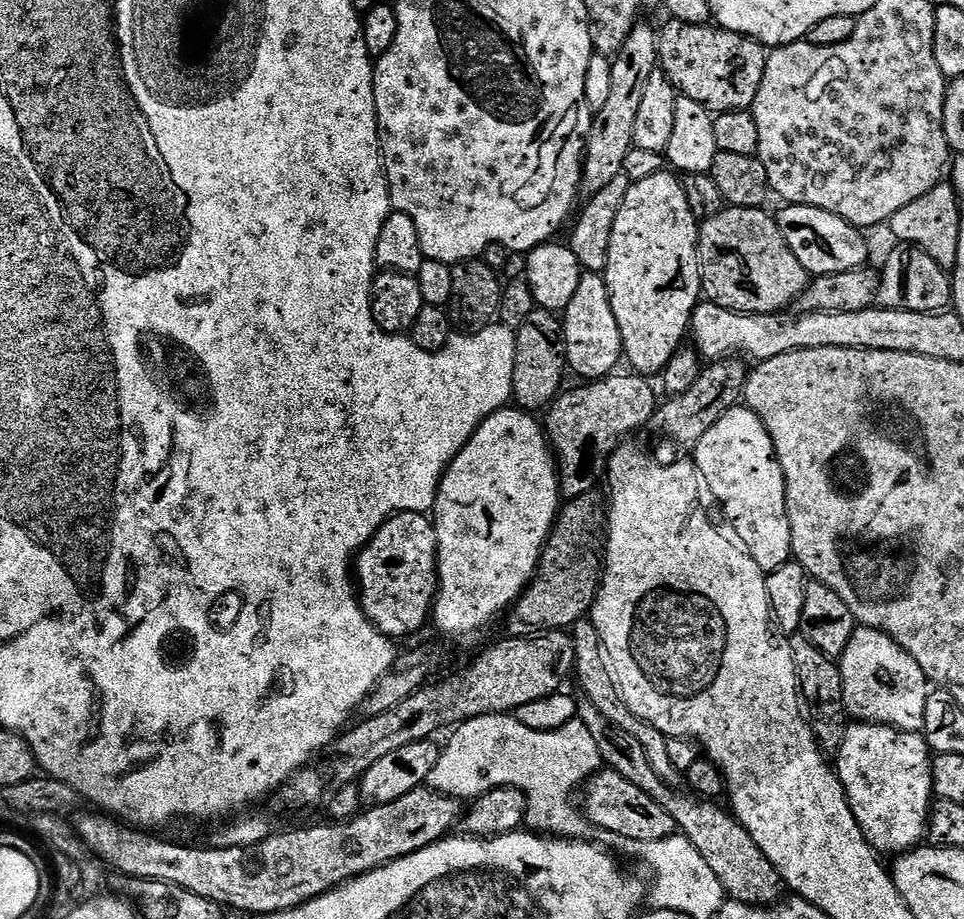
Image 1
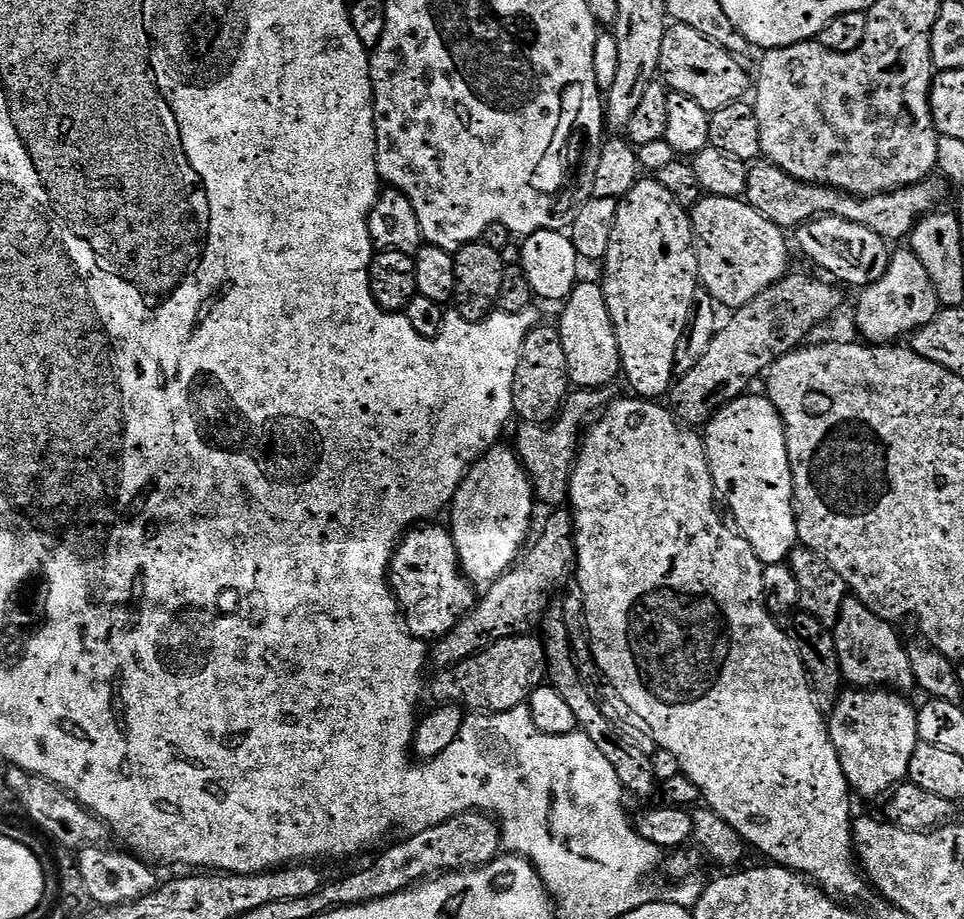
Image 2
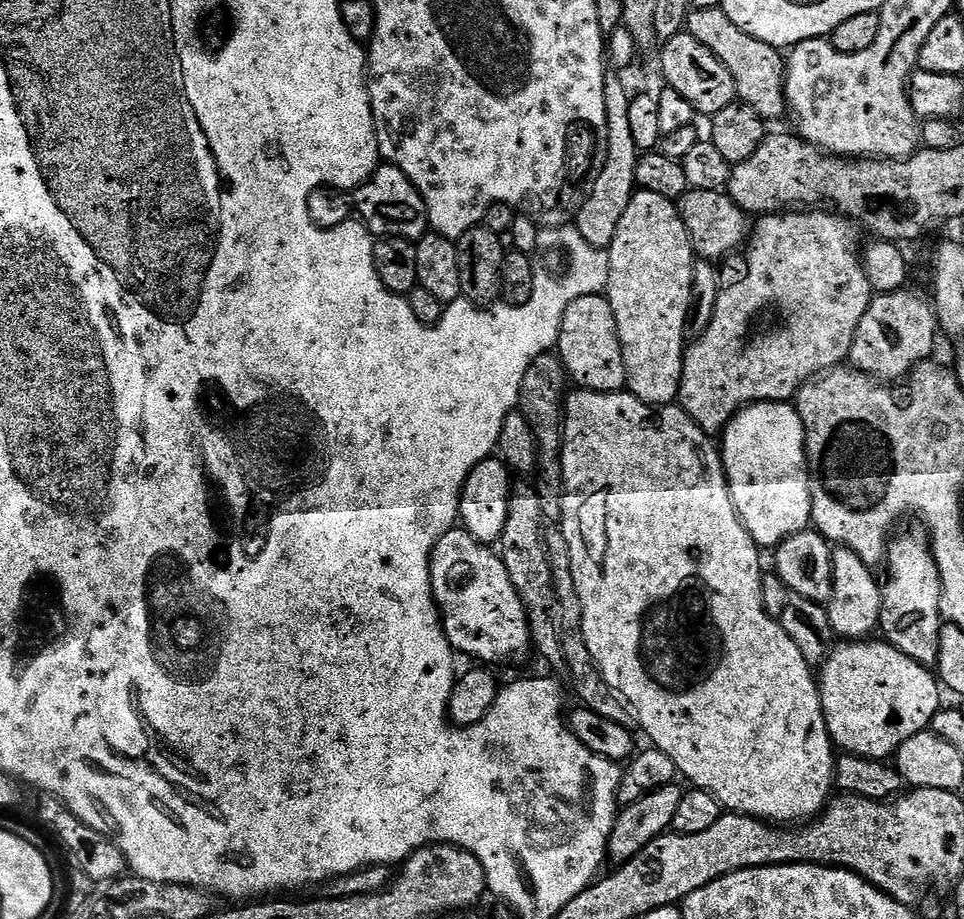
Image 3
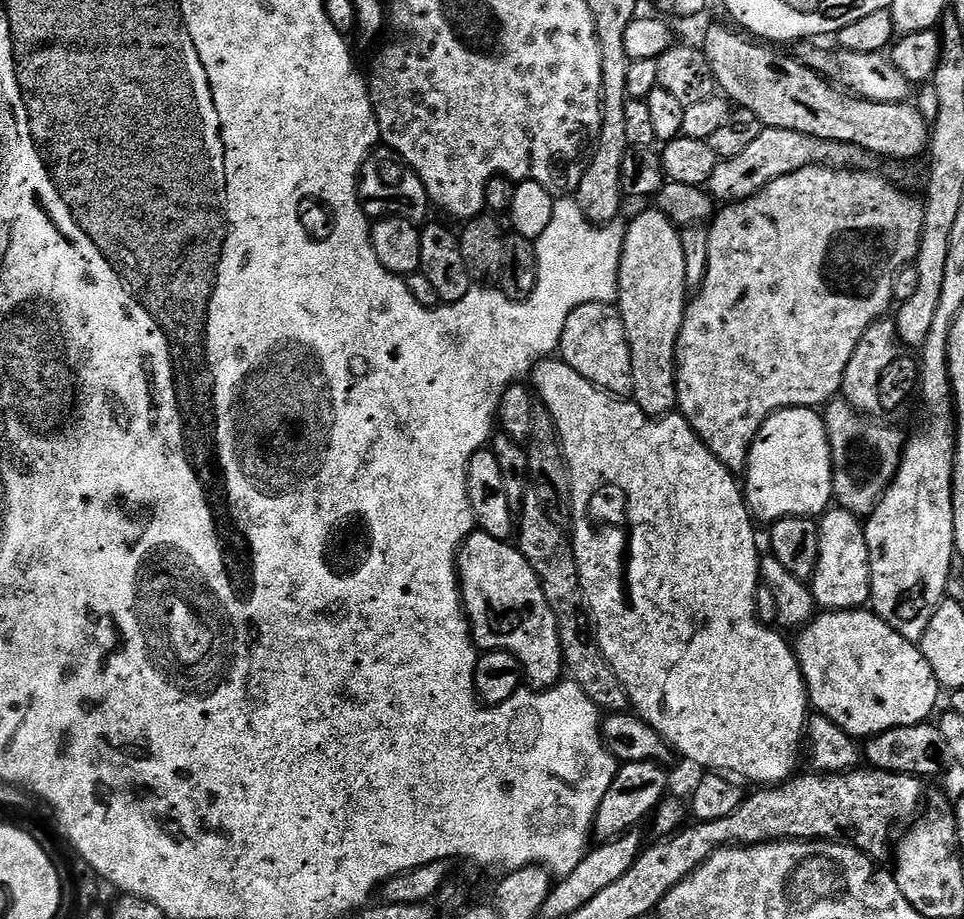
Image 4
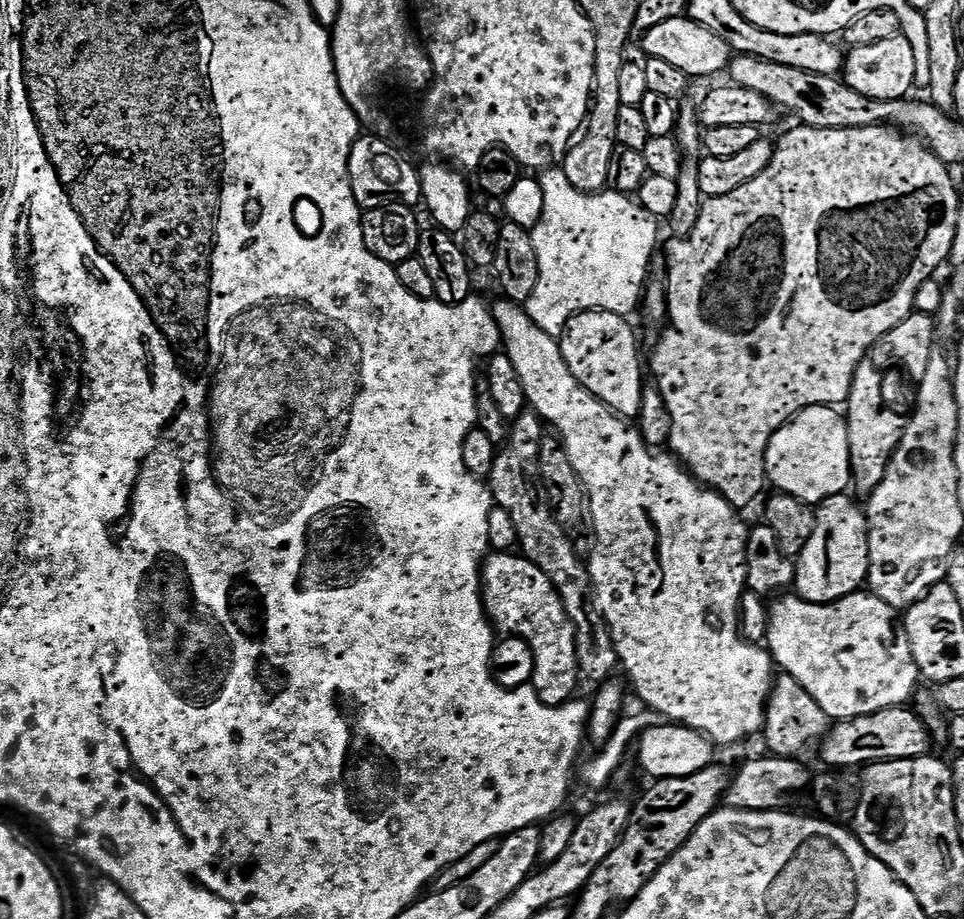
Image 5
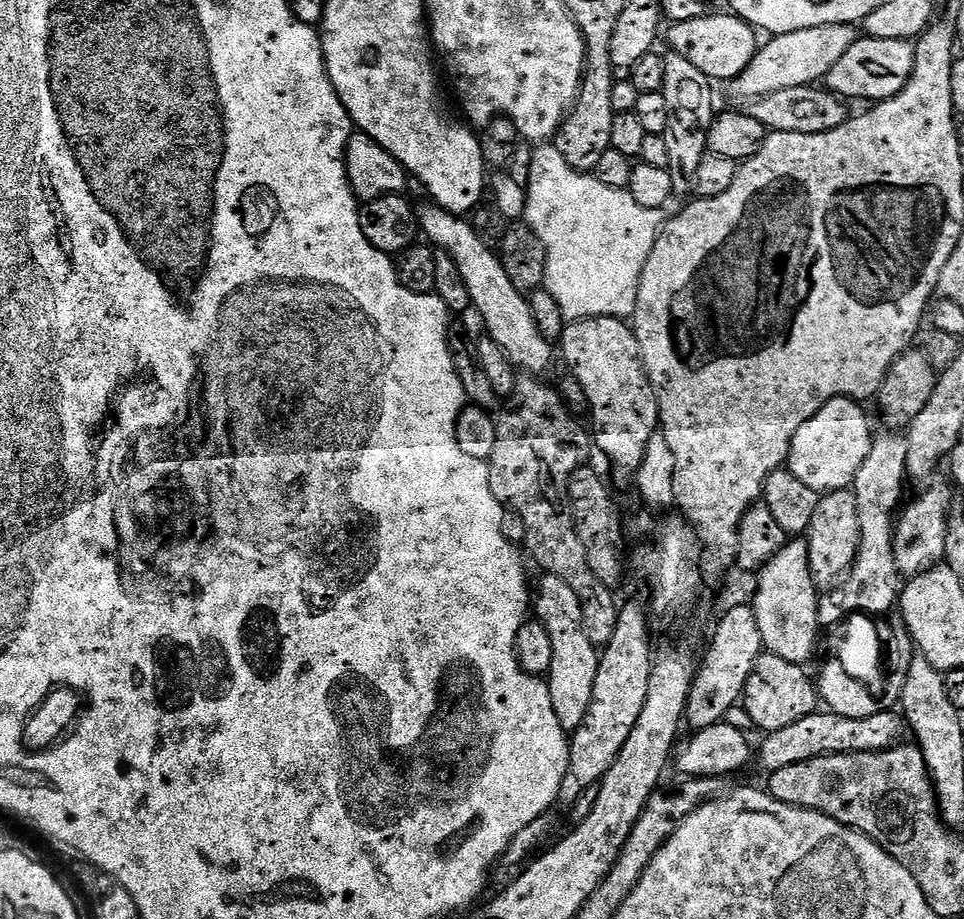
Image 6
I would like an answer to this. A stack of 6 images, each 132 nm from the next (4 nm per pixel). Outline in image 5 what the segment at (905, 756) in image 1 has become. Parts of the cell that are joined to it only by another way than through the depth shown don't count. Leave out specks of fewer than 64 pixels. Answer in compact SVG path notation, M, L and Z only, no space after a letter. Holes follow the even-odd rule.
M784 594L779 598L773 599L768 609L768 639L766 641L766 647L772 653L775 667L783 675L794 678L794 682L798 682L798 686L803 686L806 689L806 694L810 694L810 698L814 698L814 702L818 702L818 706L822 706L822 710L826 710L829 721L832 722L872 716L878 710L907 705L909 703L908 699L916 692L916 683L921 683L922 680L918 666L914 662L914 654L910 650L908 635L897 627L897 625L895 628L888 620L844 620L844 607L845 605L843 603L811 604L802 599L801 596L795 594Z

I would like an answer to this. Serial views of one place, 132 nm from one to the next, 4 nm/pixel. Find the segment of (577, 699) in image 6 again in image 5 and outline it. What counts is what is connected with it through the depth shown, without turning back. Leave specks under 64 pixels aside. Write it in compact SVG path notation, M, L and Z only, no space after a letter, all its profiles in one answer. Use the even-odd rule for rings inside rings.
M500 552L497 556L492 554L485 559L482 569L484 612L492 621L497 633L522 638L536 655L534 687L540 701L543 704L567 704L570 698L577 695L576 631L566 614L566 606L560 601L558 590L550 582L550 578L546 578L542 574L542 570L538 570L534 566L534 562L530 562L522 554L515 555L511 556L508 552Z

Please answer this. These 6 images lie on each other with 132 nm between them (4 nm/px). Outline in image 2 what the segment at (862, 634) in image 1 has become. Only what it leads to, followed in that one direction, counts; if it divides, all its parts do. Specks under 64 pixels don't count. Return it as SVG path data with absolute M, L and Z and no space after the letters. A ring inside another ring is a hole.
M850 598L842 606L840 619L834 625L836 645L838 646L838 662L842 662L842 674L849 685L856 688L879 688L891 686L896 690L908 690L916 683L905 641L900 641L900 636L895 632L893 621L884 620L874 610L870 610L863 602Z

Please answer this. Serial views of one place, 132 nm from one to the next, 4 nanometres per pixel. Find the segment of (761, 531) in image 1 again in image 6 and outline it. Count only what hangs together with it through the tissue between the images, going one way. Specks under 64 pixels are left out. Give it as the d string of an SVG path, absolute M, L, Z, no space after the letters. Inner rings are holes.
M840 396L823 404L814 418L798 426L788 450L786 467L798 482L802 482L802 486L821 494L851 489L852 479L866 460L866 454L870 454L874 439L868 416L860 408L863 407L857 401Z

